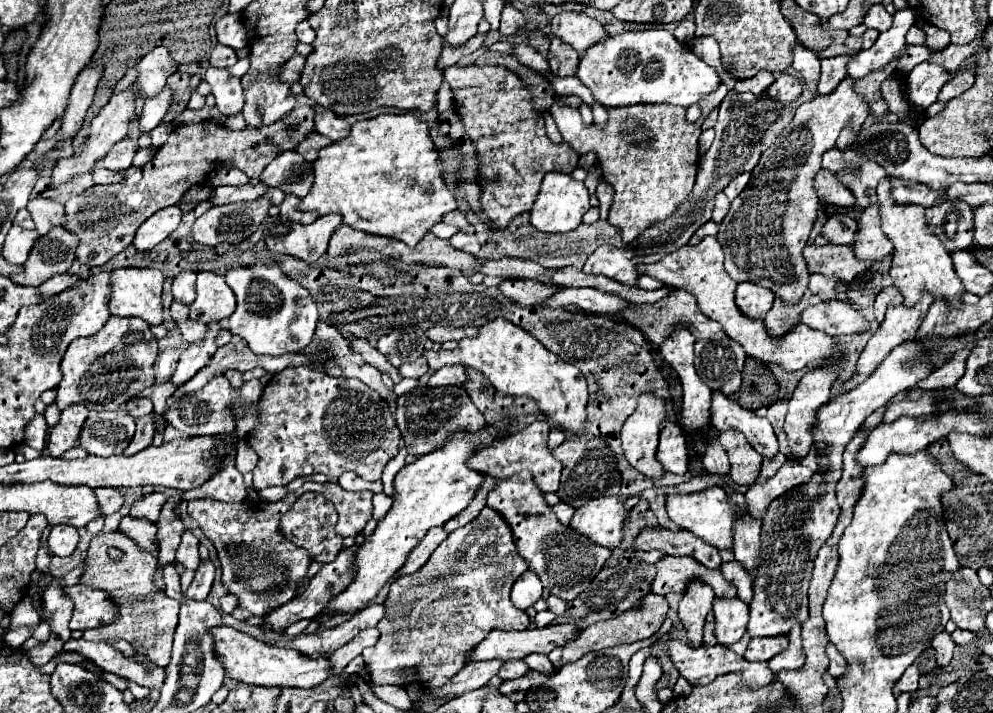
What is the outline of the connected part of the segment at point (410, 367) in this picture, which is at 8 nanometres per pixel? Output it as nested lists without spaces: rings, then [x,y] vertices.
[[[421,356],[421,358],[413,360],[413,362],[407,362],[407,364],[399,366],[397,370],[399,370],[401,378],[421,378],[427,372],[427,360]]]

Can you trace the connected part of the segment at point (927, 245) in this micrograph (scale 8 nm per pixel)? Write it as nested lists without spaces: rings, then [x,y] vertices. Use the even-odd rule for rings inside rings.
[[[883,178],[877,186],[877,200],[879,200],[879,214],[881,214],[881,224],[883,232],[887,238],[893,242],[895,252],[893,252],[893,264],[889,268],[889,276],[893,278],[895,286],[899,292],[905,296],[905,302],[913,306],[919,300],[919,292],[927,290],[933,296],[941,296],[949,302],[959,302],[959,296],[965,292],[963,284],[959,282],[953,266],[951,266],[951,254],[943,246],[943,242],[933,234],[931,226],[927,224],[925,218],[925,208],[923,206],[901,206],[893,202],[891,196],[891,178]]]

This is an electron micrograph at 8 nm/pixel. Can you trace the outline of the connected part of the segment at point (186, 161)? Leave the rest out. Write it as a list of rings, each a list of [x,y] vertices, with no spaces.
[[[307,102],[295,106],[289,114],[283,116],[283,120],[261,130],[245,128],[239,132],[231,132],[211,120],[191,126],[177,126],[171,132],[169,140],[155,152],[153,160],[143,166],[143,180],[139,184],[135,184],[133,188],[97,184],[83,194],[67,200],[67,218],[63,228],[79,236],[79,246],[75,254],[77,260],[89,266],[103,266],[115,254],[123,252],[133,242],[135,232],[145,218],[165,206],[177,204],[187,188],[203,182],[203,178],[219,166],[219,160],[227,164],[235,162],[237,168],[243,170],[249,178],[259,178],[259,174],[271,162],[271,158],[275,158],[275,154],[295,148],[297,142],[313,132],[313,116],[313,102]]]

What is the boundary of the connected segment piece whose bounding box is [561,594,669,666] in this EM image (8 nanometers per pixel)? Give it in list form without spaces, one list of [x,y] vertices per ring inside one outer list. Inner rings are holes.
[[[647,594],[647,596],[643,596],[639,608],[625,610],[625,612],[621,612],[619,616],[615,616],[615,618],[611,618],[611,620],[595,622],[595,624],[583,628],[573,640],[569,640],[569,642],[563,646],[561,666],[569,664],[569,662],[575,662],[575,660],[579,660],[581,656],[585,656],[587,652],[593,652],[593,650],[603,650],[603,648],[609,648],[609,646],[631,644],[631,642],[649,638],[659,630],[666,618],[668,610],[669,604],[664,596],[657,594]],[[643,608],[647,608],[647,610],[643,610]]]

